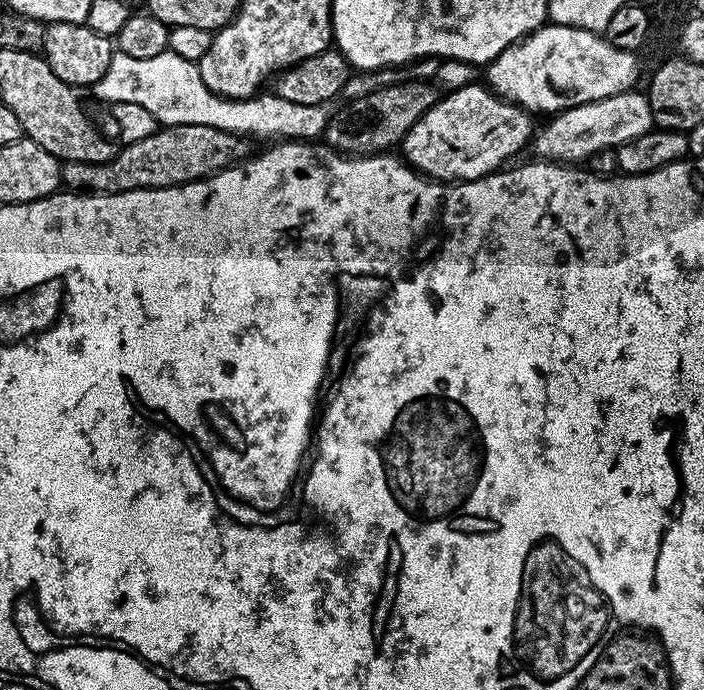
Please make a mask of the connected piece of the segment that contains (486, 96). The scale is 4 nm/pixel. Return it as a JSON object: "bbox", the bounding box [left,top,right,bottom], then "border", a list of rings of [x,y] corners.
{"bbox":[402,84,534,182],"border":[[[464,84],[461,88],[453,90],[449,96],[441,95],[414,126],[405,134],[402,141],[403,159],[417,172],[441,182],[463,182],[465,180],[477,180],[483,176],[489,176],[491,172],[503,169],[511,156],[519,154],[523,148],[529,147],[534,136],[532,128],[533,113],[519,108],[509,100],[503,100],[496,95],[491,88],[480,84]]]}

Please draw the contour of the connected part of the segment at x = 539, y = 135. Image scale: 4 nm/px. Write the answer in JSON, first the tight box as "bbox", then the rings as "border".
{"bbox":[530,90,654,162],"border":[[[629,90],[602,98],[598,102],[586,102],[582,106],[557,112],[544,129],[535,133],[530,148],[537,157],[553,162],[584,162],[598,152],[615,150],[620,145],[646,134],[654,127],[652,111],[647,95],[643,91]]]}

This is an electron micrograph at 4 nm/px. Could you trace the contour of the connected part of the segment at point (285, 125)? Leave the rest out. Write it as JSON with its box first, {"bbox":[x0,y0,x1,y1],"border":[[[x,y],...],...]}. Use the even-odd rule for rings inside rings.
{"bbox":[92,50,334,140],"border":[[[170,50],[146,59],[132,58],[113,51],[109,69],[93,85],[92,92],[106,101],[106,104],[137,103],[154,114],[157,123],[165,127],[206,125],[243,136],[280,134],[276,137],[314,140],[323,135],[334,111],[331,103],[299,105],[298,102],[278,98],[274,92],[259,92],[250,99],[225,99],[209,90],[195,61],[179,58]]]}

